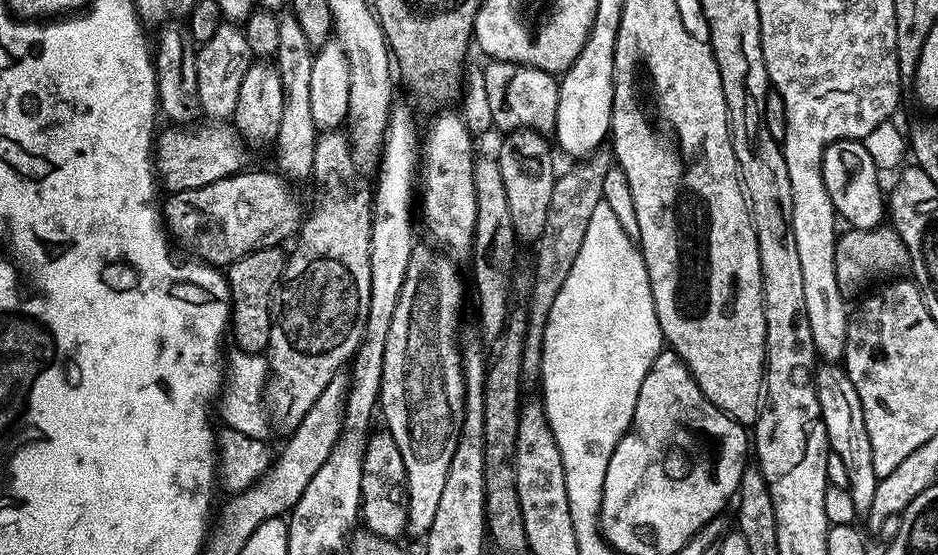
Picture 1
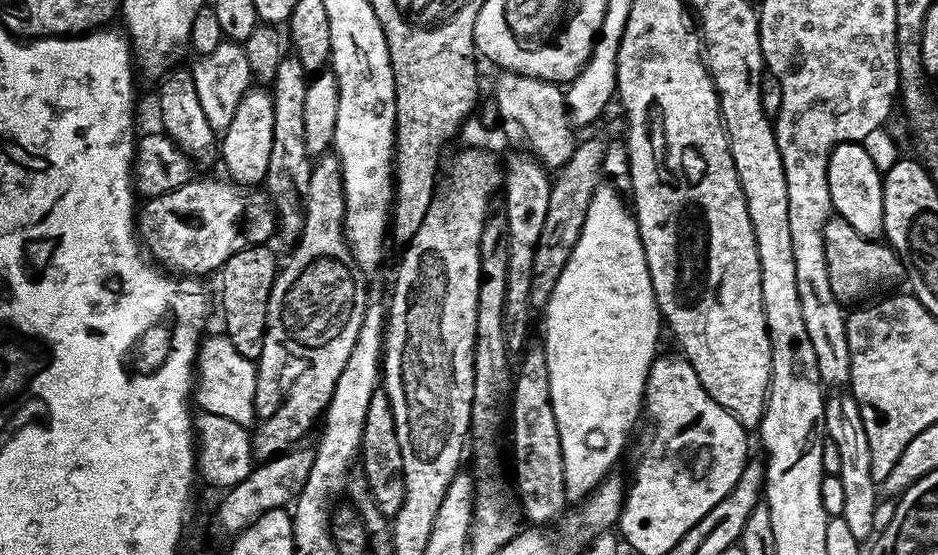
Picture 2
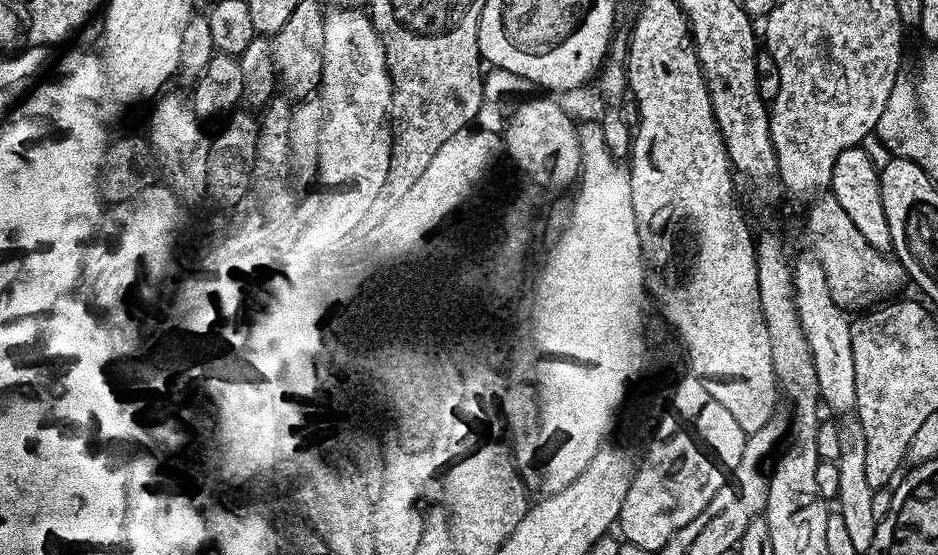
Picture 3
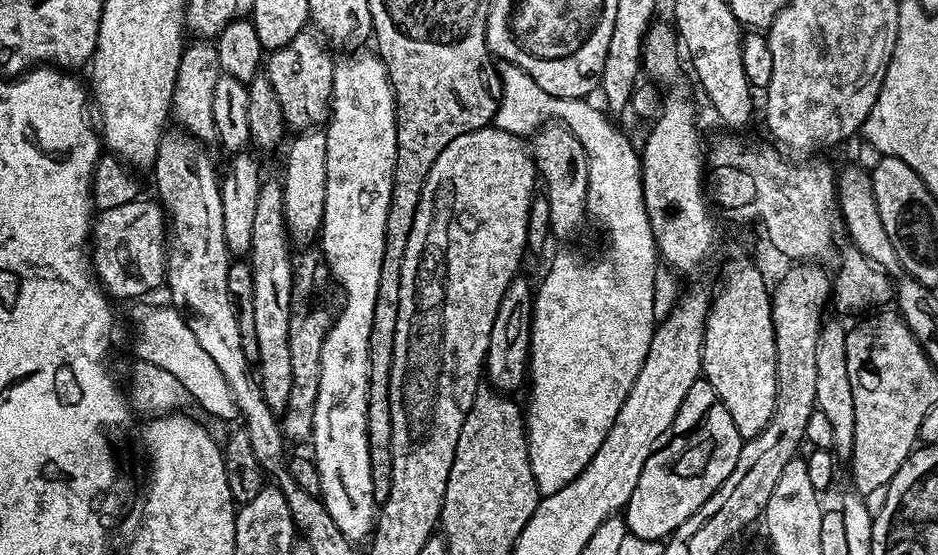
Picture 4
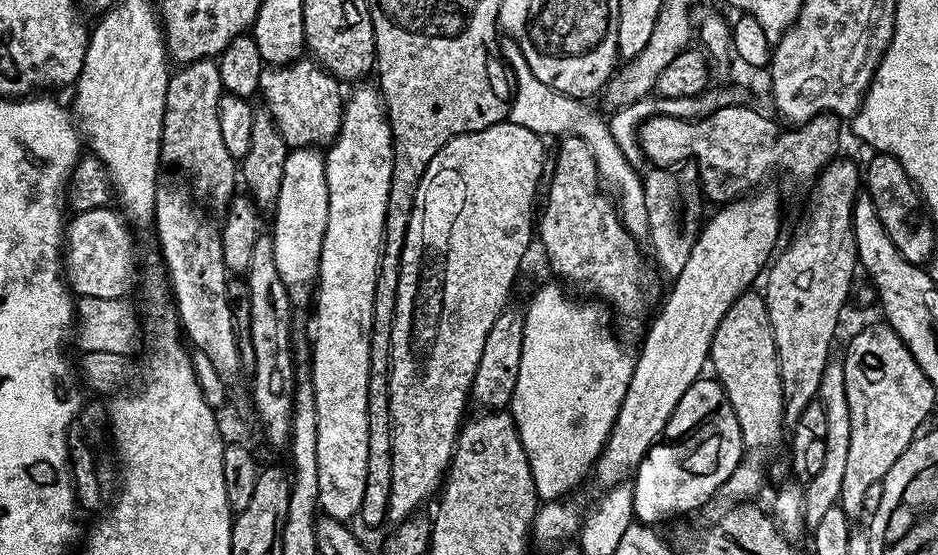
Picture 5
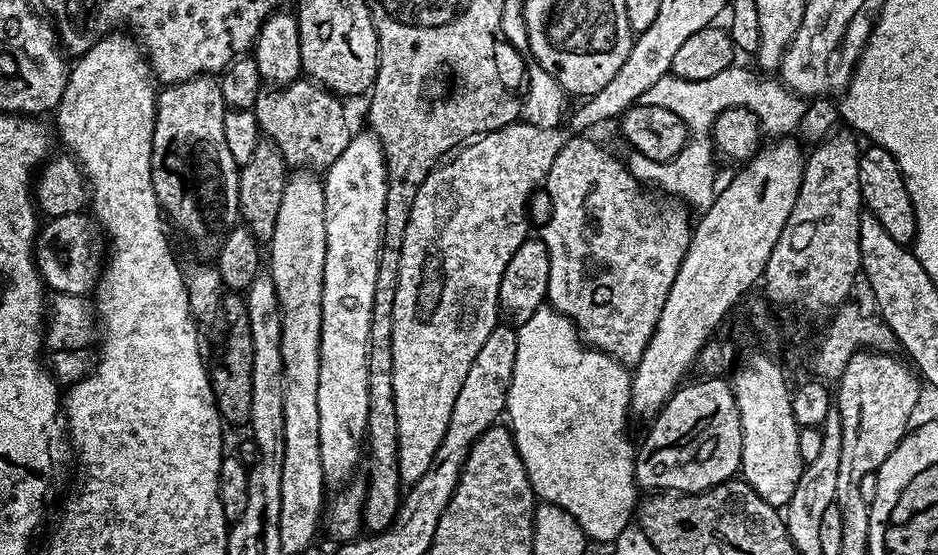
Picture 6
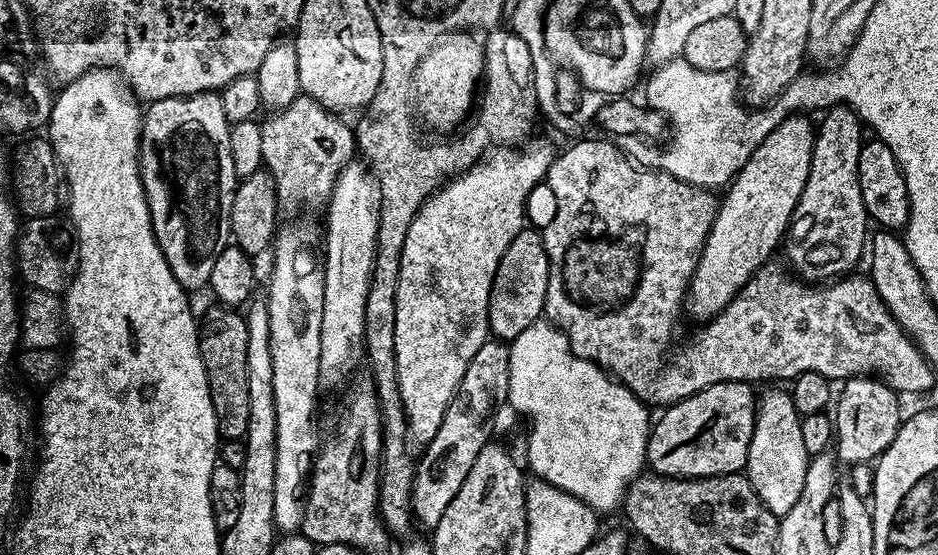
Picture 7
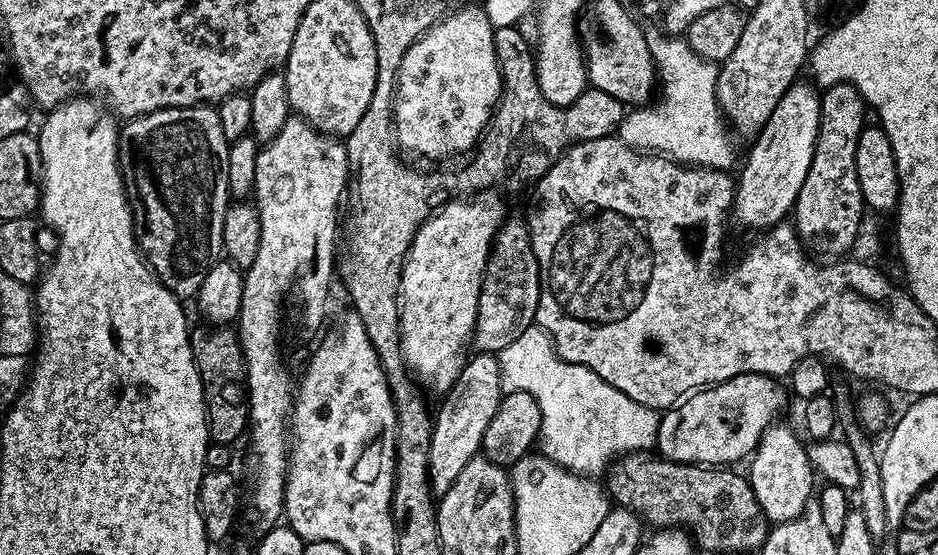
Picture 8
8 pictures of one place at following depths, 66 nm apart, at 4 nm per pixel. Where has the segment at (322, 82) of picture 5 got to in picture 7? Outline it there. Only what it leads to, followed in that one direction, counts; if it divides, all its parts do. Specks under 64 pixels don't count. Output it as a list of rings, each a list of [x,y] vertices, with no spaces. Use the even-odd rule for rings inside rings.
[[[303,94],[269,116],[272,117],[268,121],[265,119],[260,126],[263,167],[274,178],[277,205],[288,212],[327,205],[338,174],[353,163],[358,152],[353,125]]]

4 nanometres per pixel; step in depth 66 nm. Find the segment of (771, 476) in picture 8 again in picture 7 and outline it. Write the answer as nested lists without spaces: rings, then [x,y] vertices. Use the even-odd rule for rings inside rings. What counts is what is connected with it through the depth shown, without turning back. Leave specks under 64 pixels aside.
[[[772,386],[769,392],[760,392],[754,434],[748,447],[746,475],[754,486],[758,498],[776,517],[788,513],[790,506],[798,502],[798,494],[802,494],[802,482],[806,482],[806,466],[810,459],[806,450],[806,442],[802,442],[802,419],[796,411],[791,395],[784,392],[783,387]]]

